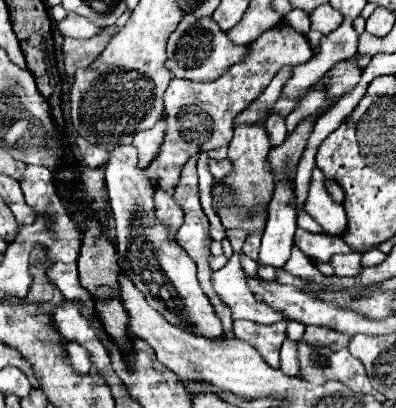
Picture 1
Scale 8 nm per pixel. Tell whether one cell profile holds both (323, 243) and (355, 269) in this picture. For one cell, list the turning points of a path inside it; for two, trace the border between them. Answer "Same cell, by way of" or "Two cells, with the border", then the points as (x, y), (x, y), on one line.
Two cells, with the border (330, 263), (331, 258), (334, 255), (346, 254), (350, 251)

